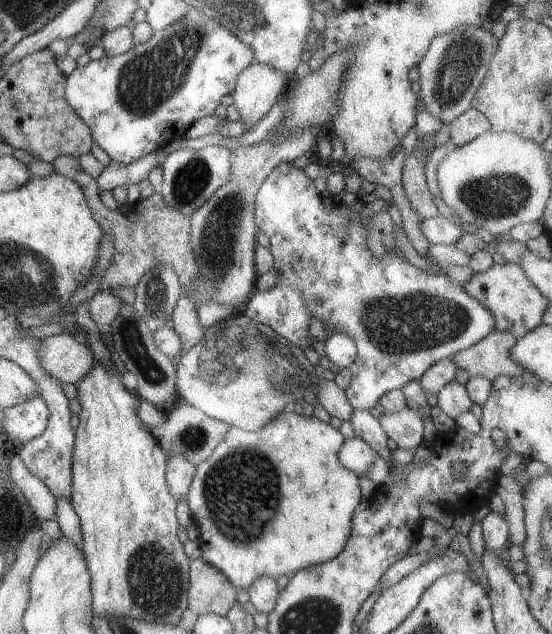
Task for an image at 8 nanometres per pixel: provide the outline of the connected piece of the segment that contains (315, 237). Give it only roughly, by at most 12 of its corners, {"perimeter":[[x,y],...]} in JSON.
{"perimeter":[[293,162],[255,200],[281,282],[242,312],[354,339],[369,410],[494,330],[488,306],[328,210]]}

